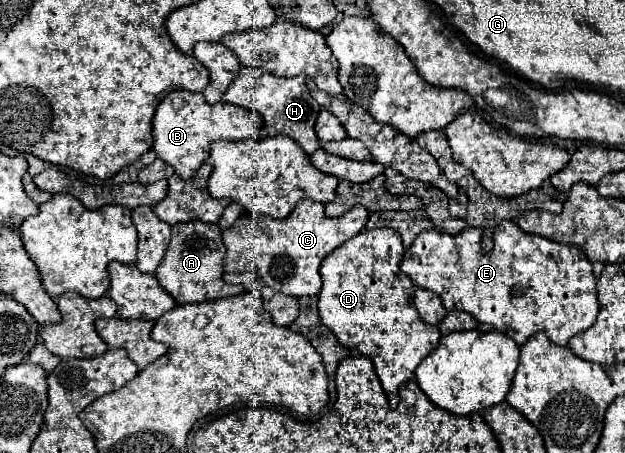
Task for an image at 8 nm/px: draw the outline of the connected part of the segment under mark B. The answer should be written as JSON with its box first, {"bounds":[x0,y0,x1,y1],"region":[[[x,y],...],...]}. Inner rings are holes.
{"bounds":[153,91,263,179],"region":[[[171,91],[157,107],[153,119],[153,137],[155,137],[153,149],[159,155],[159,159],[169,163],[181,179],[191,179],[191,175],[195,175],[195,171],[207,159],[213,141],[259,139],[261,131],[263,131],[263,119],[257,111],[247,111],[247,107],[227,105],[227,103],[209,105],[203,93]]]}

